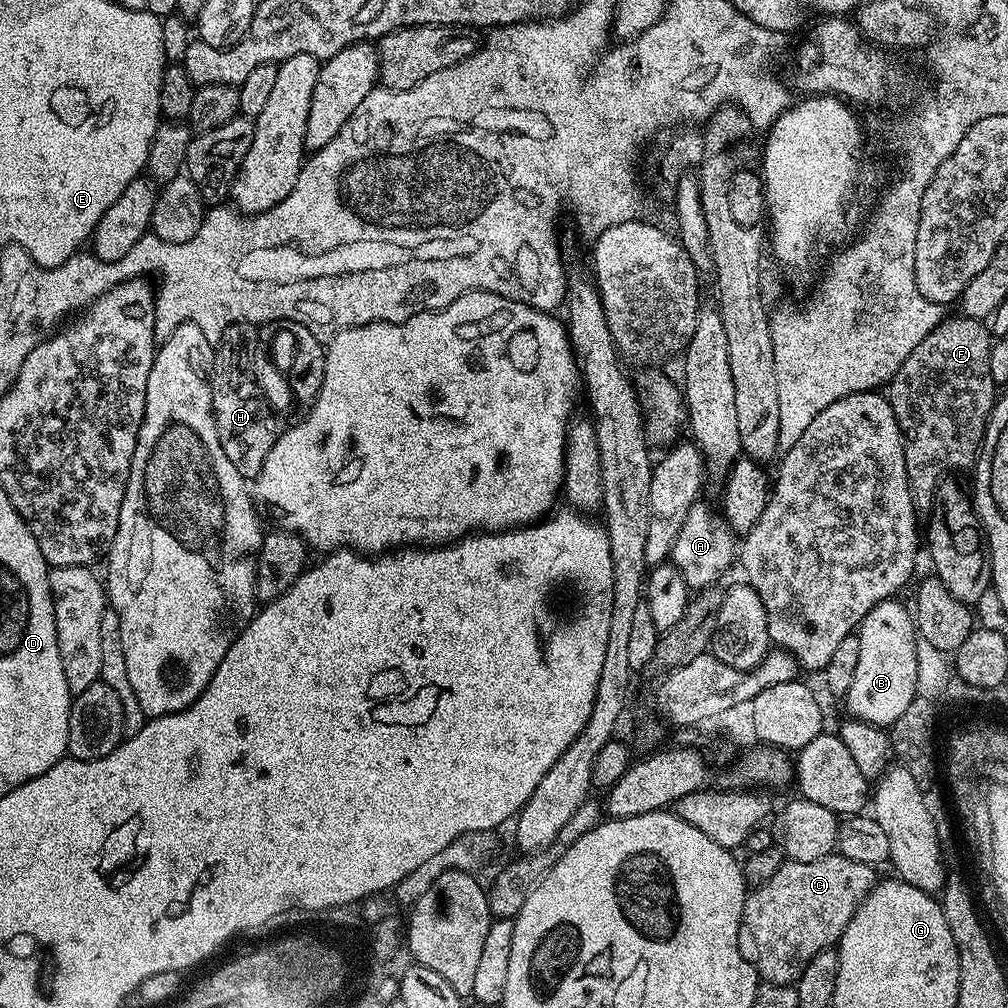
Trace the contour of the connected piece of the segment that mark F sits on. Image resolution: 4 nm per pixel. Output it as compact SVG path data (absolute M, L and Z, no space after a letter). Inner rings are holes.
M963 314L949 315L947 318L941 320L940 325L934 330L930 330L930 334L926 334L926 338L922 338L922 342L918 342L918 346L914 346L914 350L910 350L910 354L906 358L906 362L902 362L900 369L895 372L892 379L886 385L886 395L890 406L894 410L894 418L898 418L898 426L900 433L904 439L904 453L906 454L906 478L910 482L910 490L912 497L916 503L917 513L928 514L933 511L934 497L936 489L939 488L940 483L955 468L971 469L976 463L976 457L980 455L980 446L984 442L984 431L988 426L988 415L992 413L992 408L996 404L998 395L998 386L994 382L994 378L990 374L990 350L994 343L994 336L990 331L989 325L983 320L975 320Z

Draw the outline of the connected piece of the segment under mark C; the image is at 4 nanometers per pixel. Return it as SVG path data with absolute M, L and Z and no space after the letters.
M833 854L814 862L788 860L780 865L778 874L770 882L753 887L744 897L743 927L752 935L752 944L756 947L754 963L757 973L765 984L791 984L810 966L810 958L827 948L836 948L842 934L854 918L856 908L865 895L878 883L877 869L871 864L854 862L850 858Z

